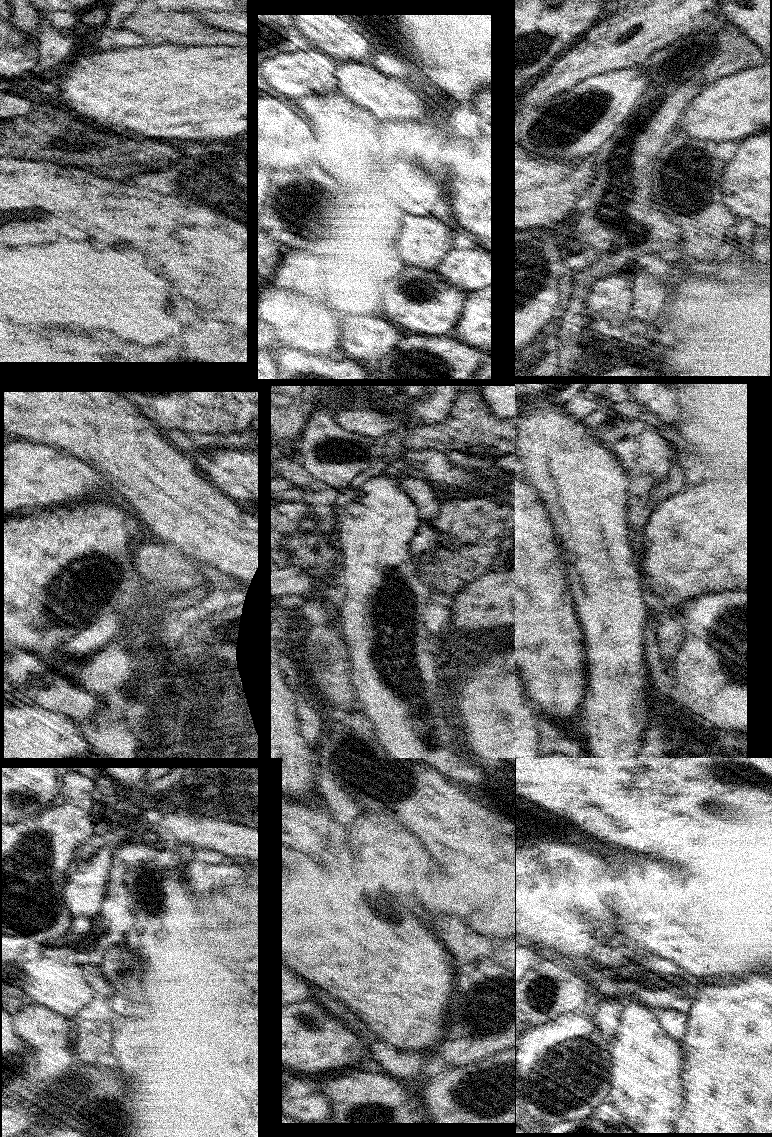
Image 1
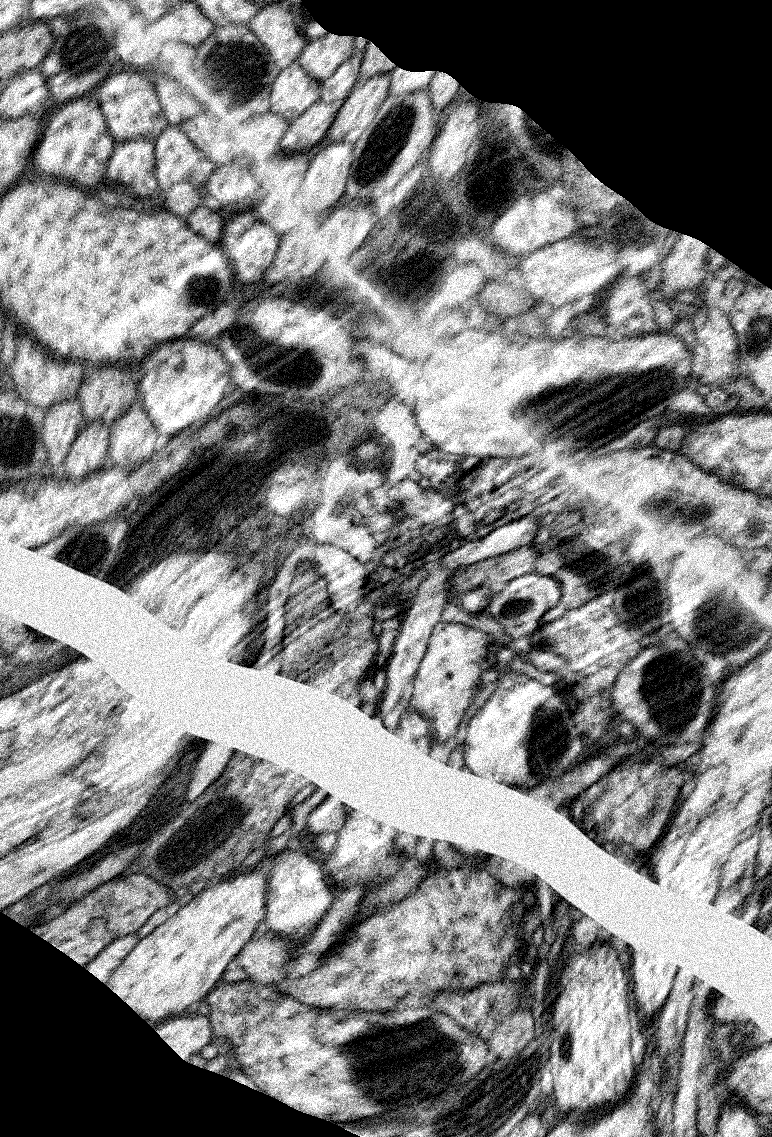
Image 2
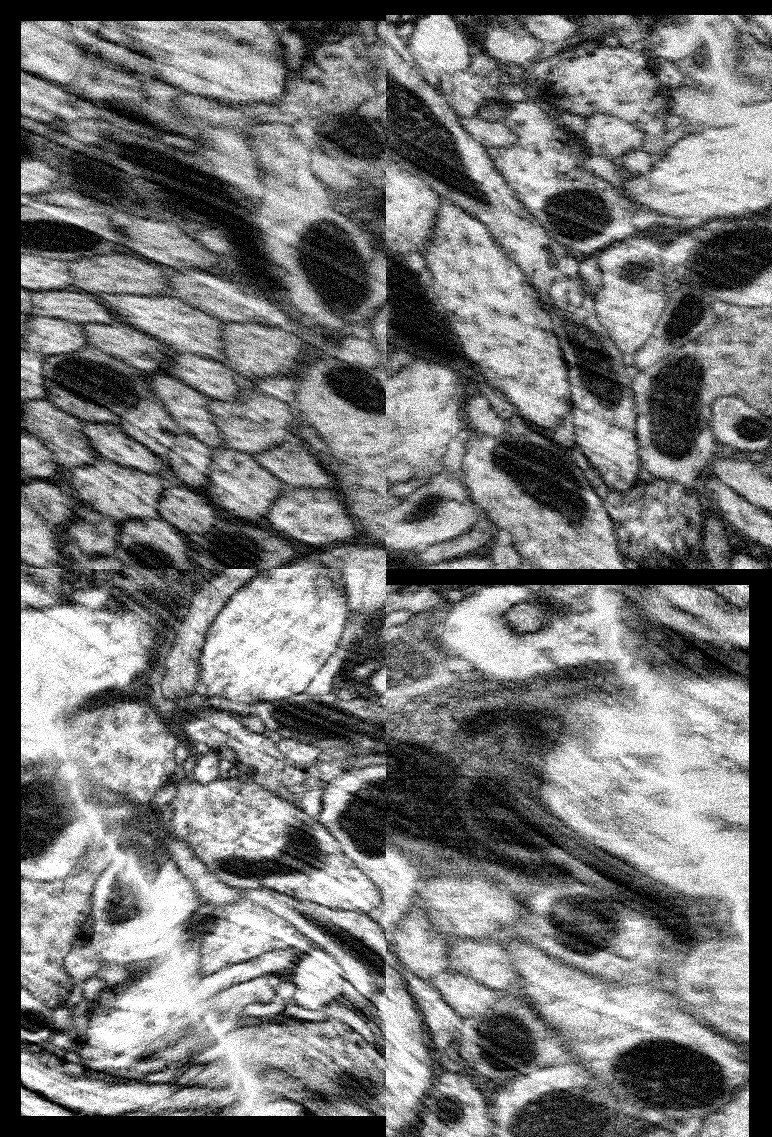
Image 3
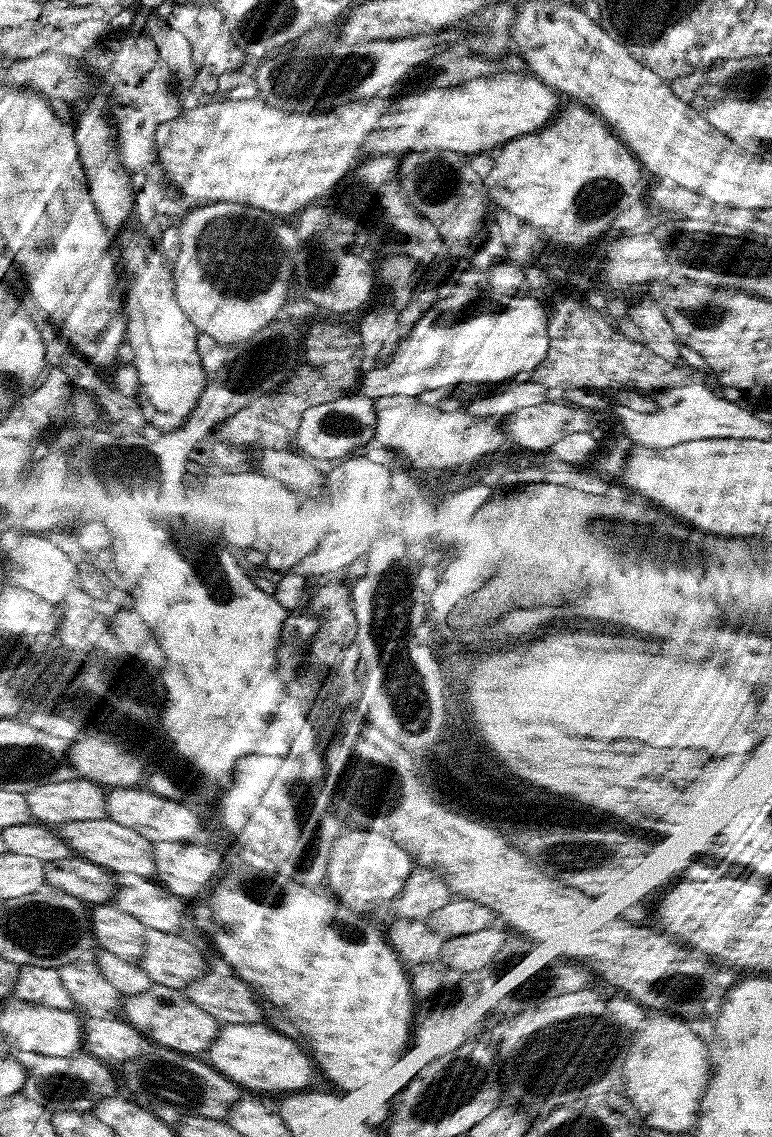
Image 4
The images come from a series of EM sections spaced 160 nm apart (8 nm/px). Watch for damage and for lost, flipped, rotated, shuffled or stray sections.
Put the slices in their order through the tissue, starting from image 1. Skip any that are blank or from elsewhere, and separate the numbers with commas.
1, 4, 2, 3

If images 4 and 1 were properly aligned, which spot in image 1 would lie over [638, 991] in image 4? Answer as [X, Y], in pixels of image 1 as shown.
[624, 1003]

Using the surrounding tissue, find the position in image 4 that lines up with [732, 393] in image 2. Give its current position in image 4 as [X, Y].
[53, 374]

